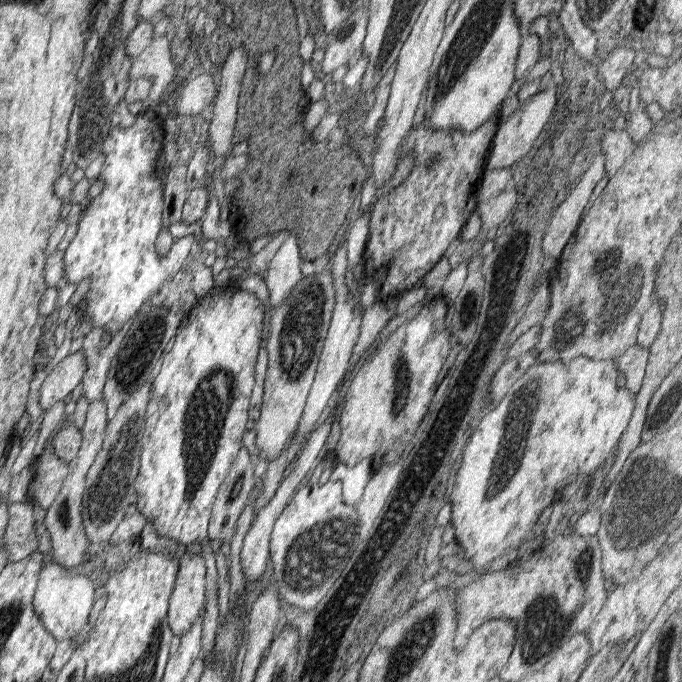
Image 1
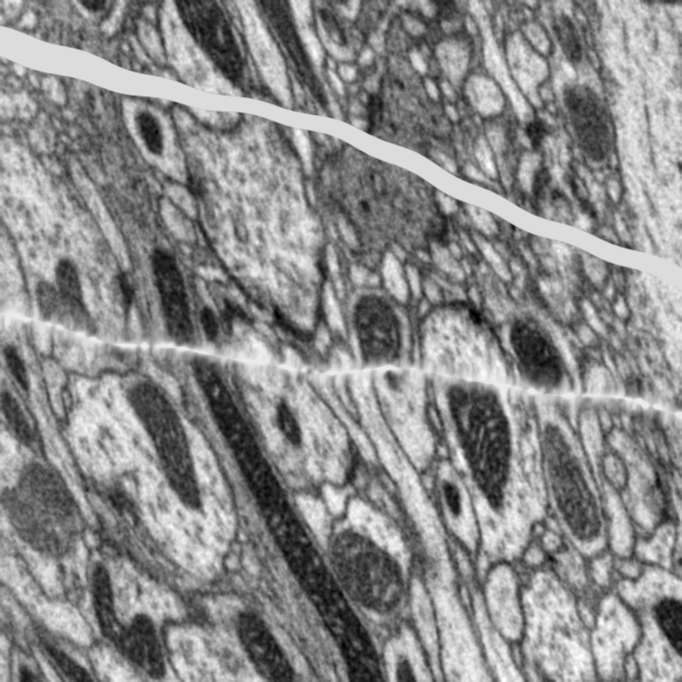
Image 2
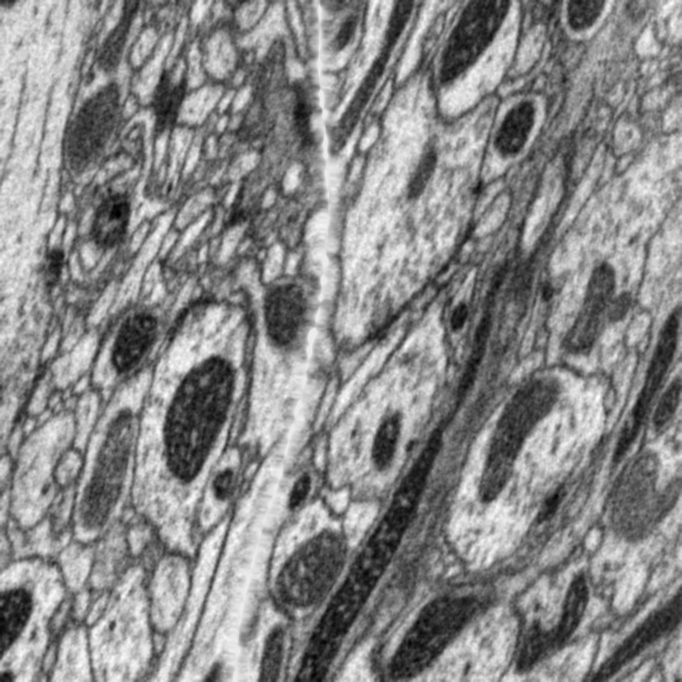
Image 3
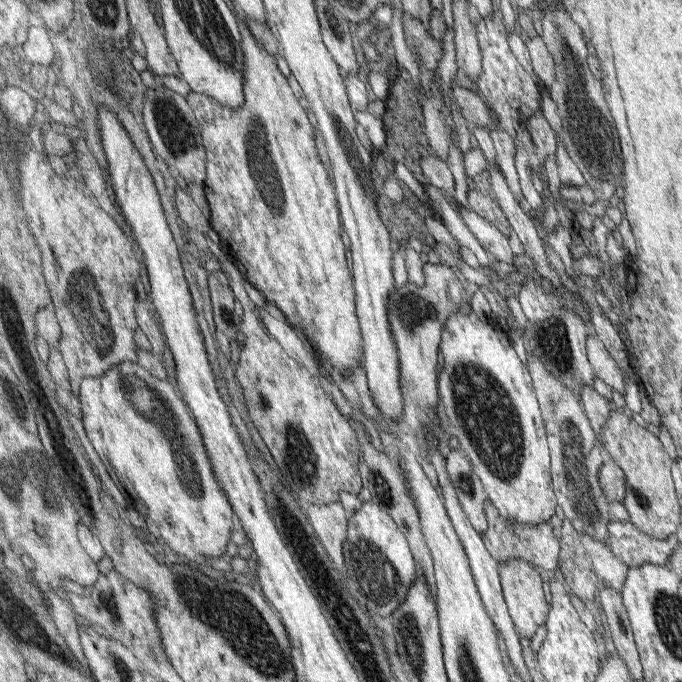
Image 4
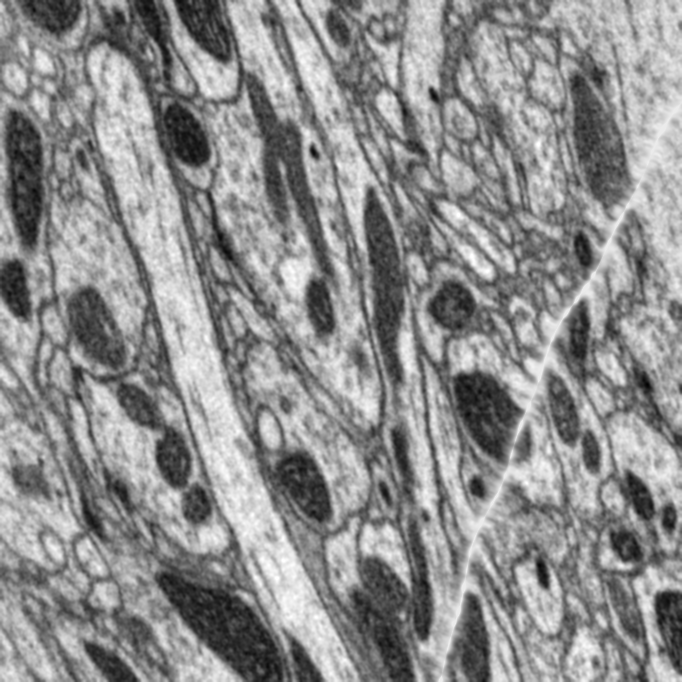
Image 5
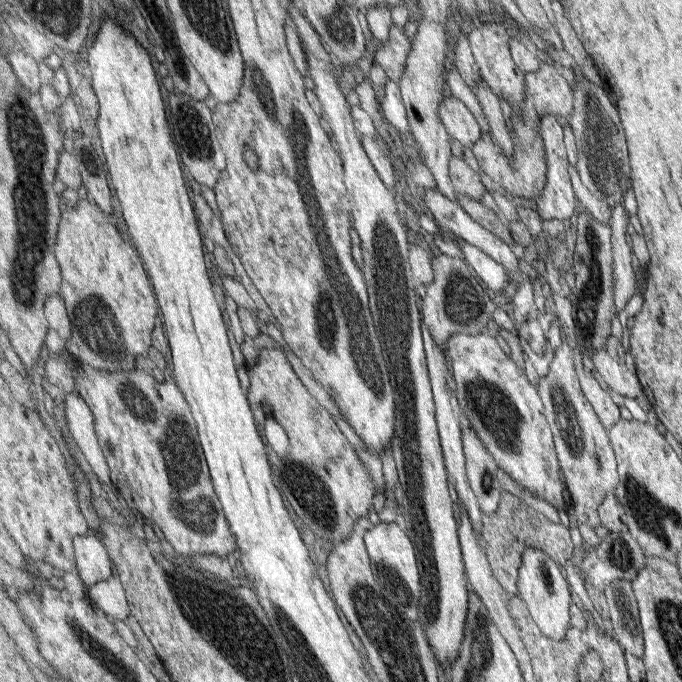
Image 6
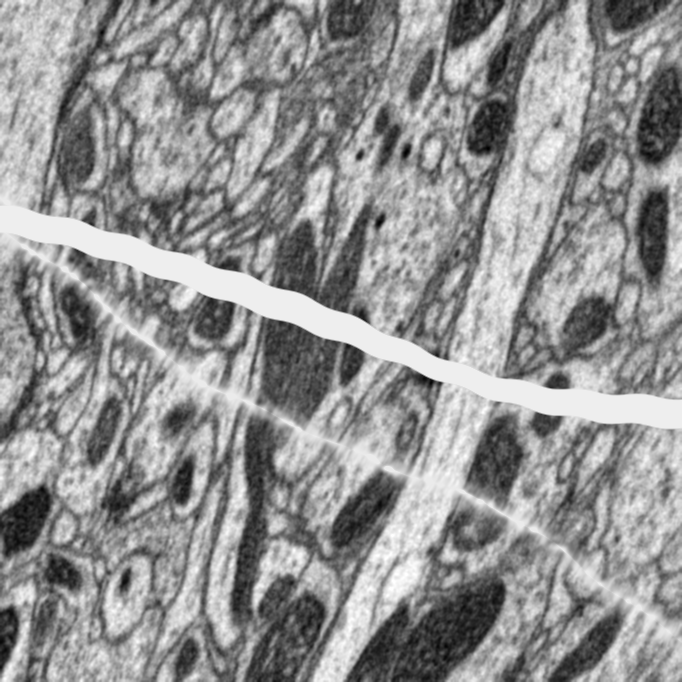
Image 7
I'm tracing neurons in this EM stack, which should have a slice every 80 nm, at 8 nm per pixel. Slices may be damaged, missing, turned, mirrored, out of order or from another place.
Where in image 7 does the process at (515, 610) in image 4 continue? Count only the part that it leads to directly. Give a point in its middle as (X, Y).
(129, 588)

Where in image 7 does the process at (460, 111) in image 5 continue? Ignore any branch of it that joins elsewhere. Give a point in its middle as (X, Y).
(228, 116)

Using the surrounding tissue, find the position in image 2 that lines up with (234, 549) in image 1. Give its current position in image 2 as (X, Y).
(448, 559)

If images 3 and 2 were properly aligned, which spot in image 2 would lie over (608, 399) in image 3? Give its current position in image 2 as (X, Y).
(74, 406)

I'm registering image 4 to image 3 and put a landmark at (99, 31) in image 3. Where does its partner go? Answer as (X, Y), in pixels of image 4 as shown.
(582, 35)

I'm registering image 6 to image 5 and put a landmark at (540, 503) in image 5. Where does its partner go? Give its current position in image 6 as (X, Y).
(538, 507)

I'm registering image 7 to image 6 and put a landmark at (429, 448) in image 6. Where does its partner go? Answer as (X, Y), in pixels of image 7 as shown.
(246, 458)

